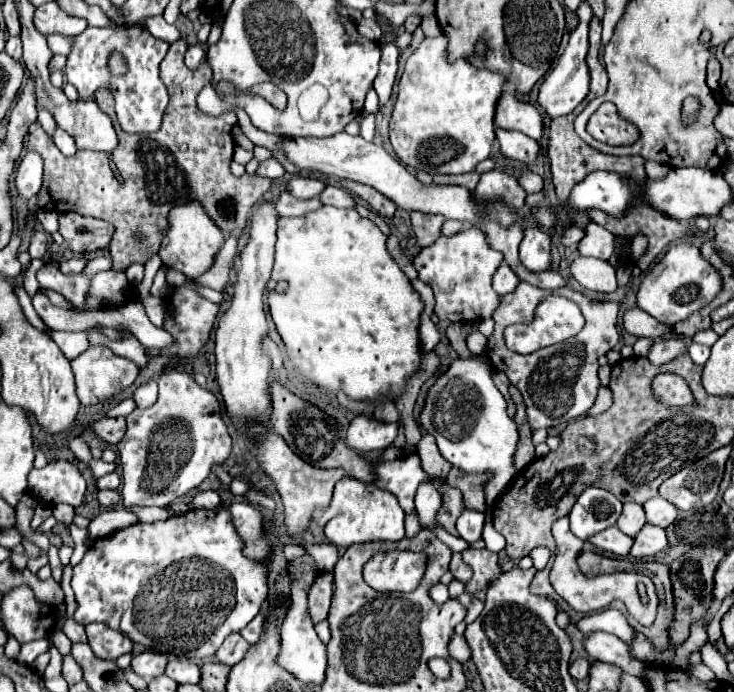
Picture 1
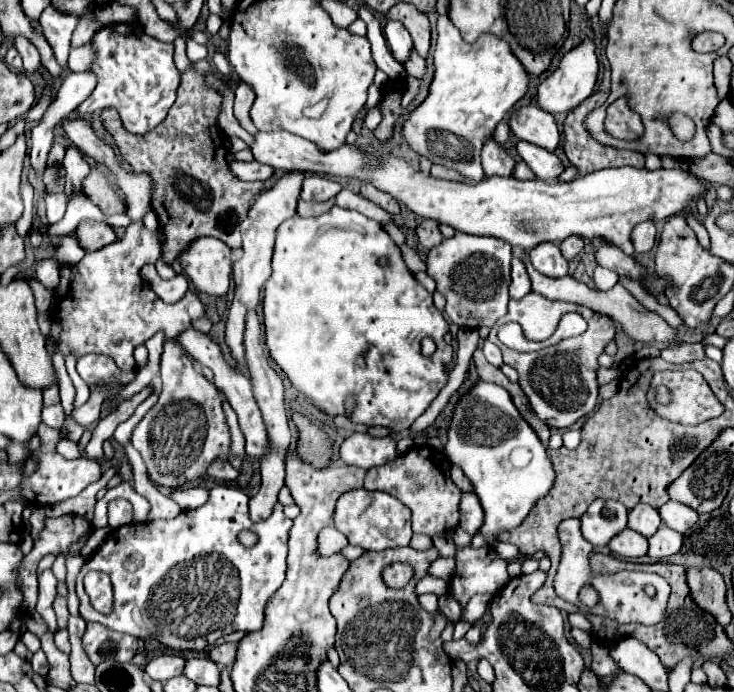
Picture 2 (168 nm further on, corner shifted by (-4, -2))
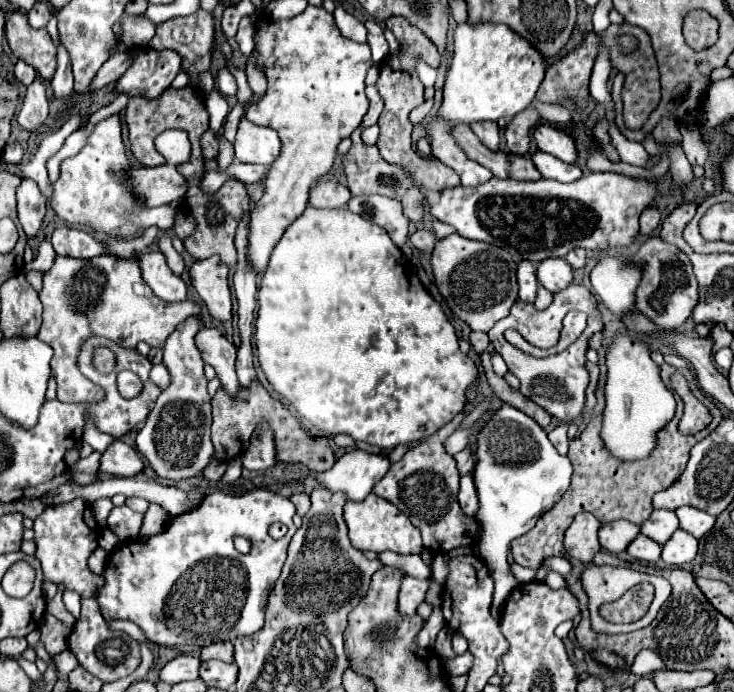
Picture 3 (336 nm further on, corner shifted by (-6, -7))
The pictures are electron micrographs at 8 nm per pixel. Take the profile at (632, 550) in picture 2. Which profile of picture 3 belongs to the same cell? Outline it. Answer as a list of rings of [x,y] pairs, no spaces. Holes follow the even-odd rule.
[[[637,534],[637,538],[627,546],[625,552],[631,558],[643,562],[657,562],[661,558],[661,546],[643,534]]]

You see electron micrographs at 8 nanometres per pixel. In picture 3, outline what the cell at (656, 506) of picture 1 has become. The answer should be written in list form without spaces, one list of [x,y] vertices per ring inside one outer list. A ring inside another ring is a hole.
[[[683,506],[675,510],[677,518],[679,518],[679,528],[689,532],[695,538],[701,538],[705,532],[709,532],[715,524],[715,516],[709,516],[703,510],[691,508],[691,506]]]

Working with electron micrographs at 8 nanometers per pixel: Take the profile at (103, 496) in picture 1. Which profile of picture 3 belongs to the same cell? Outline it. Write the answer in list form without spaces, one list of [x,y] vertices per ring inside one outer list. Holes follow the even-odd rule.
[[[127,506],[113,508],[107,518],[109,530],[115,532],[119,540],[135,540],[139,536],[141,522],[143,522],[143,514],[137,514]]]

